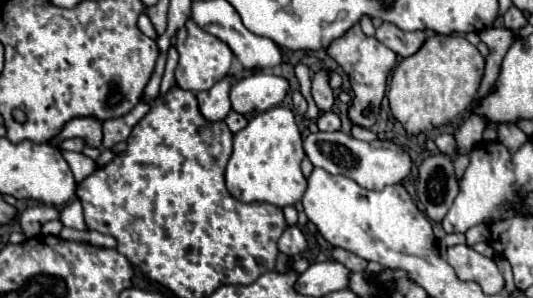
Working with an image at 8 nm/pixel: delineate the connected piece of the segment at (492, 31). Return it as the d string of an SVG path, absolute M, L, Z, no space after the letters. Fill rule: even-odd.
M486 27L480 31L480 39L490 47L490 55L486 57L486 73L478 91L478 97L482 97L484 93L488 93L496 81L500 63L508 51L508 47L514 41L514 33L510 29L504 27Z

